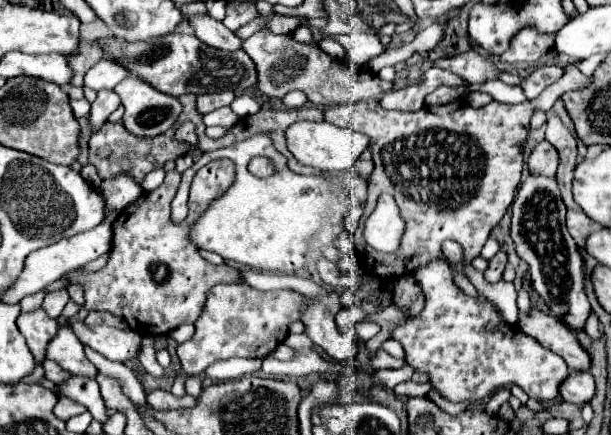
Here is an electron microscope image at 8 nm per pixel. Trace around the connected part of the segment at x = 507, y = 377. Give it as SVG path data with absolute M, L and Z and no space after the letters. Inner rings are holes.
M432 261L426 269L418 269L418 273L414 273L414 279L424 289L426 307L424 307L422 315L412 317L404 325L400 325L394 331L392 339L402 343L404 351L406 351L406 363L416 367L416 371L420 371L420 373L430 375L432 387L438 389L442 393L442 397L446 397L454 403L458 403L458 401L474 403L482 397L490 397L496 389L510 387L514 383L520 385L532 399L538 399L538 401L552 401L560 395L558 389L570 375L570 369L564 363L564 359L560 355L556 355L554 351L542 347L538 341L534 341L534 337L522 333L518 327L512 327L510 323L506 323L498 315L496 307L490 301L486 301L484 297L474 299L474 297L462 293L454 285L450 267L444 261Z

